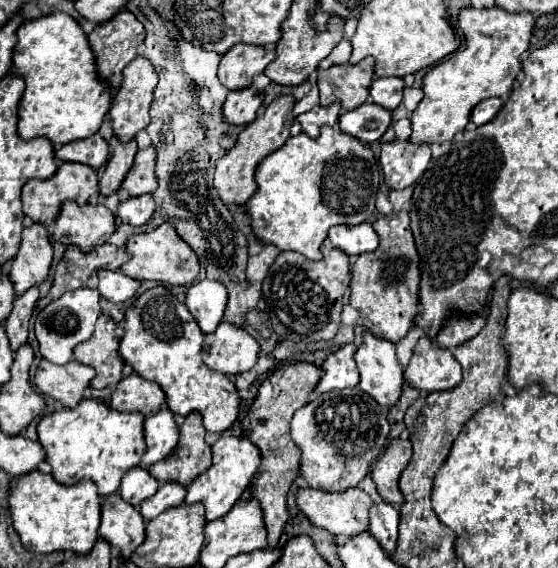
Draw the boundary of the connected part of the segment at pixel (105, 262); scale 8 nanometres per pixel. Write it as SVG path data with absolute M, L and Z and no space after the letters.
M112 244L96 246L90 252L82 252L76 246L68 246L64 258L56 268L50 296L56 300L68 290L96 288L96 274L100 270L118 270L126 260L126 248L118 248Z

